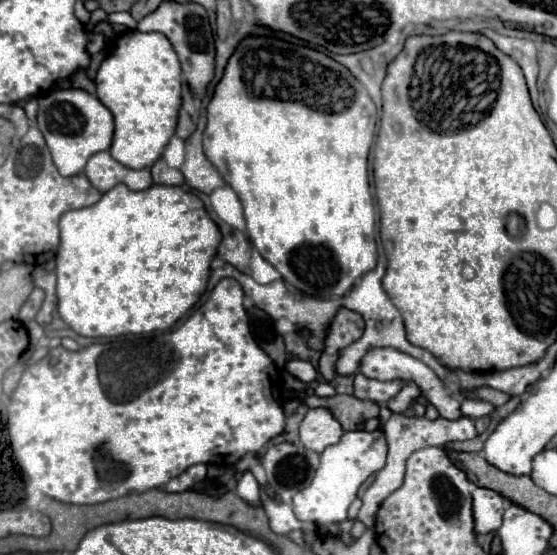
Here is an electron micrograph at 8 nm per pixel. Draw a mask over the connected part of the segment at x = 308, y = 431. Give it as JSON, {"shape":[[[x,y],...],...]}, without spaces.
{"shape":[[[309,408],[301,426],[299,436],[305,448],[313,452],[323,452],[327,446],[335,444],[343,434],[341,424],[337,424],[335,416],[327,408]]]}

